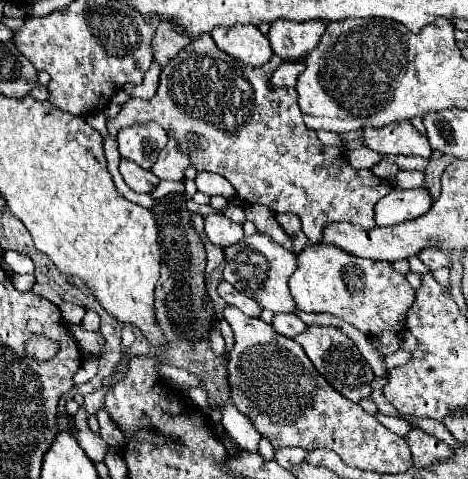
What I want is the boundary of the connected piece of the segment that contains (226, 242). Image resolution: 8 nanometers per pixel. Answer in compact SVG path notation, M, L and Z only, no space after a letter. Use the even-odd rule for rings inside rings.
M210 214L204 218L204 230L206 230L206 236L212 244L216 246L232 246L236 242L240 242L244 238L244 232L242 232L242 226L240 224L234 224L232 220L228 220L226 216L218 216L218 214Z

